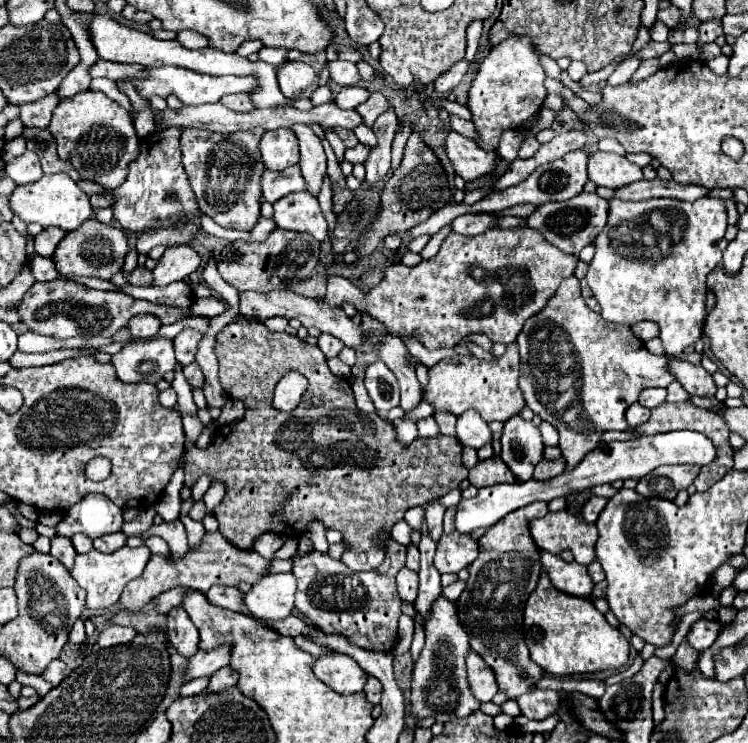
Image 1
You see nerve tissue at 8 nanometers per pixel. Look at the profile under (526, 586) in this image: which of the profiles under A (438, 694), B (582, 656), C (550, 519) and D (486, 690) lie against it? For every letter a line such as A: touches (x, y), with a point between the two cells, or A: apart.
A: touches (463, 627)
B: touches (522, 628)
C: touches (531, 534)
D: touches (488, 666)

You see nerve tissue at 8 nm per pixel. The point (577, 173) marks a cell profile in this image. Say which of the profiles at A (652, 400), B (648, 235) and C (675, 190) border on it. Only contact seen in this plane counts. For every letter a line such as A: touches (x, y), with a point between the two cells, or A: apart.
A: apart
B: apart
C: apart

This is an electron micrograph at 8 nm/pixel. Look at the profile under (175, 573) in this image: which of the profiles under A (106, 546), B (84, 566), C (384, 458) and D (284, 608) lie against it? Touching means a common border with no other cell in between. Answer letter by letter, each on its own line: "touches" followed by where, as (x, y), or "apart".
A: apart
B: touches (135, 578)
C: touches (232, 543)
D: touches (261, 578)

